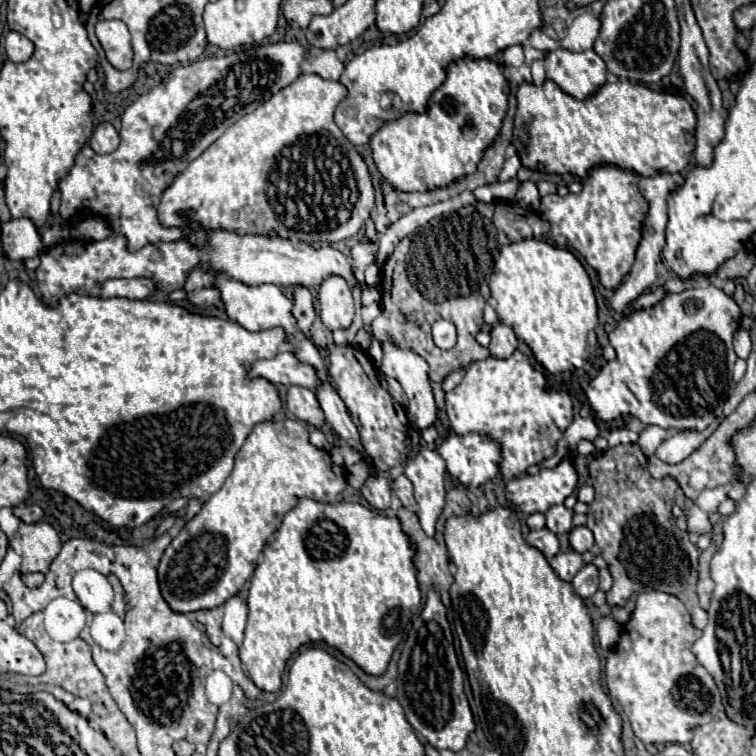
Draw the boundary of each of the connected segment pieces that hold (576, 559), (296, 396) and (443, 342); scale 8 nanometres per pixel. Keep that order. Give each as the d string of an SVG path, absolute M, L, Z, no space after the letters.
M566 551L558 553L552 561L550 567L556 571L556 575L562 581L572 581L572 577L582 569L582 557L576 551Z
M294 385L294 387L288 389L286 403L288 403L288 411L294 413L296 419L306 421L308 425L314 425L314 427L318 427L318 429L326 423L324 413L322 413L322 409L320 409L320 403L318 403L314 391Z
M440 319L432 325L432 337L440 349L452 349L452 345L456 345L456 327L450 321Z

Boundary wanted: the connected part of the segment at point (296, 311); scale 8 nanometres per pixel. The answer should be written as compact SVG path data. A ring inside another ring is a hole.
M298 287L298 289L294 289L292 299L294 299L292 315L296 317L300 331L302 331L304 335L308 335L308 329L310 329L310 325L312 325L314 319L316 319L316 311L314 311L314 295L310 293L308 287Z

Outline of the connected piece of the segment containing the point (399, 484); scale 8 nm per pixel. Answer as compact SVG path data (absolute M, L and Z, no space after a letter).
M400 475L398 479L392 481L392 491L396 493L396 497L402 501L402 505L404 505L406 509L410 509L410 511L416 509L416 499L414 499L412 483L410 483L404 475Z

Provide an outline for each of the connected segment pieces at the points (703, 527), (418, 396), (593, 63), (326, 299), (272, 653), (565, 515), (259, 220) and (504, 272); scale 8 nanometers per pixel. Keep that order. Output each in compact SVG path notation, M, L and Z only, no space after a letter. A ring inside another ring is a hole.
M692 505L692 507L684 509L684 515L686 515L686 531L690 535L704 535L704 533L712 531L712 523L700 507Z
M382 343L384 361L380 371L398 379L408 395L408 419L416 427L430 427L438 421L436 403L428 379L428 363L406 349L396 347L394 343Z
M554 49L544 59L546 77L554 81L564 93L586 99L592 97L606 83L606 63L594 49L588 51L568 51Z
M328 277L320 285L318 301L320 301L320 319L330 331L348 329L352 325L356 305L352 299L352 291L348 289L342 277Z
M300 499L300 503L292 511L286 513L286 517L276 533L278 533L278 537L274 535L274 539L264 547L264 559L256 565L256 571L250 581L250 591L248 591L248 625L246 625L246 633L244 633L244 643L240 647L240 659L246 665L248 677L252 679L252 683L262 691L278 691L280 679L282 679L282 673L286 669L286 661L290 659L290 655L302 645L316 643L316 641L324 641L326 645L338 649L342 655L352 659L364 673L382 675L388 667L388 661L390 661L396 645L400 643L400 639L404 635L406 625L410 623L412 613L420 607L420 589L418 589L418 581L416 581L416 567L412 561L414 551L410 547L408 537L402 533L400 521L396 517L386 517L374 509L366 509L360 503L318 503L312 499Z
M554 505L546 513L546 527L556 535L568 533L572 529L572 511L564 505Z
M314 73L300 75L292 85L280 89L276 95L272 95L268 101L264 101L258 109L254 109L252 113L248 113L240 121L236 121L232 127L228 127L226 133L220 139L216 139L198 159L194 159L186 167L186 171L182 171L174 179L174 183L162 195L162 201L160 201L160 207L158 207L158 221L164 227L180 227L180 225L186 223L186 219L180 217L178 211L190 207L190 209L196 211L194 219L200 225L204 225L206 229L228 229L228 231L236 231L240 235L246 235L246 233L268 233L270 229L274 229L284 239L306 241L306 243L332 243L332 241L342 241L342 239L348 239L348 237L356 235L360 231L362 223L366 223L366 219L370 217L370 211L374 207L374 187L372 187L372 179L370 179L366 163L362 161L362 157L358 155L354 145L342 135L342 131L338 129L338 125L332 119L336 105L346 95L348 95L348 91L346 91L346 87L340 81L328 81L328 79L322 79L320 75L314 75Z
M524 239L500 251L490 291L502 323L514 329L552 375L582 367L596 349L596 297L582 263L568 251L544 241Z

